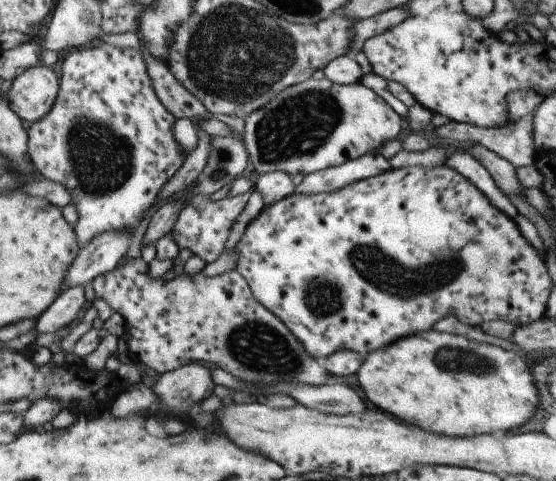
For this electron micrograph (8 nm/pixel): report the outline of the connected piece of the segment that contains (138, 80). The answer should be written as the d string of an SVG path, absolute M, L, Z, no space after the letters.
M98 41L98 43L93 43L88 47L75 48L75 51L64 55L63 58L64 61L60 65L60 71L62 73L60 73L59 88L55 102L52 104L50 111L38 121L32 122L26 132L29 161L36 167L36 171L42 177L46 177L50 181L64 183L70 189L70 193L74 197L75 209L78 216L76 227L74 227L74 233L78 237L78 245L82 245L82 243L86 245L96 234L101 234L102 230L120 230L121 232L132 232L133 235L134 233L139 234L146 221L146 213L150 211L153 201L157 198L157 193L171 178L171 175L182 165L184 159L171 134L171 125L175 117L170 115L170 112L156 97L147 71L145 70L139 48L120 49L108 45L103 41Z

